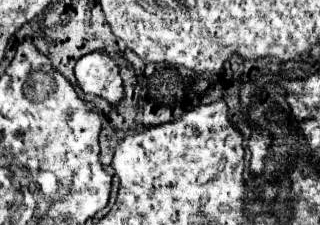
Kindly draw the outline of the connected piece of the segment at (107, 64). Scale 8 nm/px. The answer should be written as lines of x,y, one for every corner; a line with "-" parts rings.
92,51
78,59
76,81
84,93
104,97
110,105
116,105
124,97
118,65
104,51

